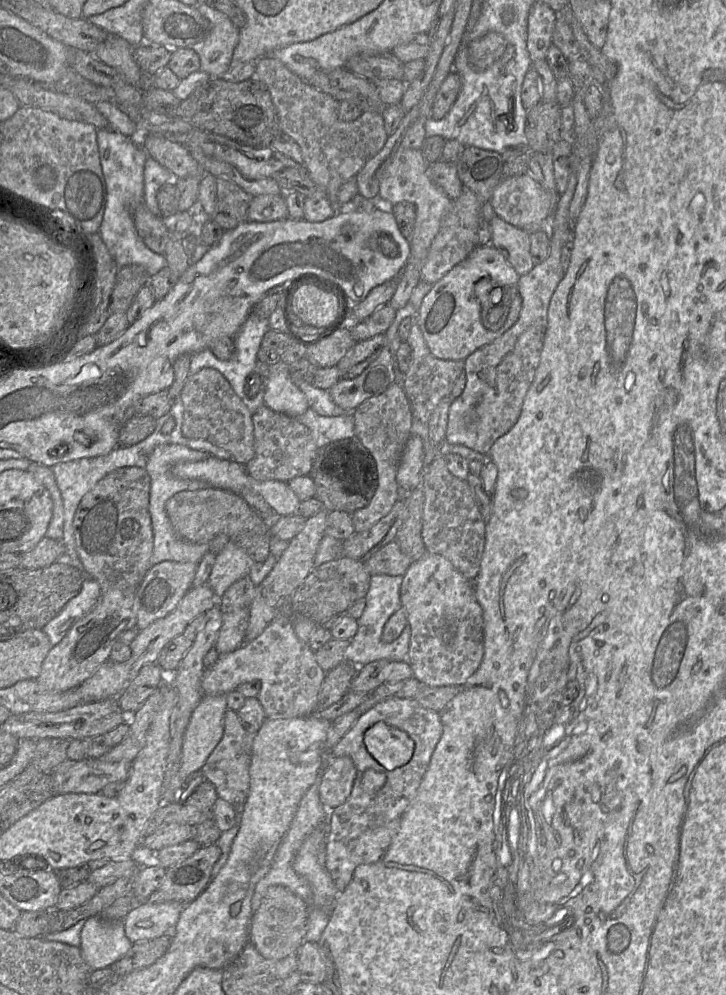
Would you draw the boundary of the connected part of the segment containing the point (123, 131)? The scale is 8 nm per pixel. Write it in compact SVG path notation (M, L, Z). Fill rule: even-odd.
M98 101L95 103L95 107L109 122L109 128L97 129L97 145L100 164L107 189L105 210L98 233L119 268L126 265L138 264L143 266L148 274L152 276L165 268L167 266L167 261L163 254L155 253L146 246L143 240L138 236L132 218L132 210L144 202L144 165L148 154L145 149L133 139L138 136L136 125L126 113L121 111L115 104L108 101Z

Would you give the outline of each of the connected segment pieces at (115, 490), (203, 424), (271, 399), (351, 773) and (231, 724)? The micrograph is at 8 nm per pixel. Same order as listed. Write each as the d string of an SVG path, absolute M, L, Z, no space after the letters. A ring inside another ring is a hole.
M122 467L116 469L88 491L75 511L72 527L77 555L87 575L95 580L103 593L120 590L124 595L133 595L143 577L152 566L153 533L148 511L150 477L145 468Z
M203 368L198 373L190 375L184 384L180 399L184 406L183 436L207 440L228 451L232 460L241 465L246 465L254 457L253 414L219 371Z
M279 361L268 368L268 374L264 377L264 404L278 413L299 417L310 405L305 394L291 380L288 365Z
M350 757L331 758L319 778L319 795L321 803L331 811L347 801L350 797L357 769Z
M227 709L224 715L223 737L202 768L205 777L214 785L218 797L233 806L234 804L244 804L249 794L252 740L253 736L243 728L238 713Z

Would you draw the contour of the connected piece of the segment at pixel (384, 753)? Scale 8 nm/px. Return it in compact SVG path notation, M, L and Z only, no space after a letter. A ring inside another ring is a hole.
M377 722L366 730L364 744L370 755L387 771L407 764L415 746L407 733L385 722Z

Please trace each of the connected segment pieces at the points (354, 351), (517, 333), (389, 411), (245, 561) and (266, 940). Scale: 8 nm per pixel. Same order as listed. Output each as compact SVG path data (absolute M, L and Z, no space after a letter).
M384 333L357 342L336 365L341 379L351 379L360 375L385 346L387 346L387 339Z
M573 168L567 188L560 195L550 218L549 256L519 278L517 288L522 298L522 307L518 320L500 338L475 350L464 360L467 381L463 392L452 400L449 408L445 436L445 441L449 444L463 445L488 454L494 442L507 433L520 416L524 397L540 363L550 300L564 274L561 251L572 239L569 207L576 185L577 175Z
M396 381L379 395L372 396L353 410L355 436L372 453L378 471L378 488L370 504L352 515L356 533L364 532L378 523L393 508L402 495L396 476L405 445L411 434L413 414L403 387Z
M228 541L224 549L216 555L206 584L217 597L221 597L231 584L249 576L253 563L242 548Z
M280 885L270 886L260 907L252 915L249 926L249 943L266 959L280 960L297 954L305 941L309 907L301 897Z

